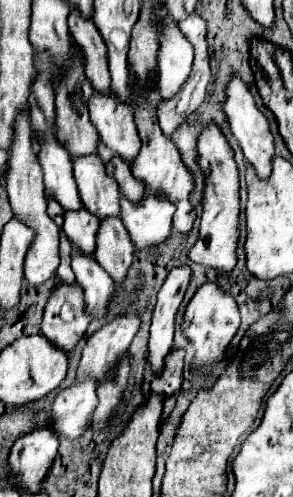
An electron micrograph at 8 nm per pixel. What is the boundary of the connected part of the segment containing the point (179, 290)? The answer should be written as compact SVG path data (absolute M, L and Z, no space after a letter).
M190 264L174 266L168 272L168 278L158 292L158 302L156 302L156 308L152 314L150 342L148 342L148 366L154 368L156 372L162 370L164 358L172 350L176 312L182 304L182 298L186 294L190 280L192 280L192 266Z

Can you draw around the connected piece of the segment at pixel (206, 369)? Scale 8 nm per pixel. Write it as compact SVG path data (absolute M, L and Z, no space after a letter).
M204 282L188 302L184 312L184 322L182 322L182 330L196 350L194 360L196 360L198 374L204 374L204 376L210 374L212 364L226 354L226 346L234 338L238 326L240 326L240 312L238 312L236 298L224 292L216 282Z

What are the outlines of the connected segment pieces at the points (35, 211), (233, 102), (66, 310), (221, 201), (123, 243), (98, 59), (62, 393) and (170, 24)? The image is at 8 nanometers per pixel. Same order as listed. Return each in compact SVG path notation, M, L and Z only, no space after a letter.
M20 110L14 120L14 140L12 140L12 154L6 172L6 190L10 198L10 206L14 210L14 218L22 220L26 226L34 230L34 240L28 248L24 260L24 278L28 284L42 284L56 276L58 268L58 236L60 228L54 220L50 220L46 212L46 194L44 194L44 180L42 180L42 166L38 162L38 154L32 148L32 126L30 116L26 110Z
M232 74L230 80L226 82L224 114L226 114L228 126L230 126L232 134L234 134L234 138L238 140L238 144L240 144L240 148L244 152L244 158L254 166L254 170L256 170L256 174L260 178L266 178L270 174L270 170L272 170L270 164L272 164L272 156L274 156L274 138L272 138L266 116L256 108L254 96L250 94L248 86L242 82L242 78L238 74Z
M56 280L56 286L44 306L42 334L50 336L54 344L70 352L86 332L88 324L90 316L86 314L82 286L78 282L64 284Z
M210 124L198 142L198 156L200 156L200 168L206 176L206 188L204 188L204 212L200 220L200 236L196 244L192 246L188 258L194 264L212 266L218 270L218 276L226 276L236 266L236 244L238 244L238 168L232 156L232 148L228 146L224 134L218 126Z
M108 216L100 222L96 234L96 260L110 272L116 282L122 282L132 264L134 244L118 216Z
M72 8L68 16L68 26L74 42L86 52L86 76L90 76L96 92L106 92L110 88L110 72L108 72L108 48L104 38L100 36L92 18L84 18L80 10Z
M92 376L74 380L72 386L60 388L52 406L54 430L58 436L78 438L96 410L96 380Z
M166 18L162 28L162 44L158 54L158 94L162 100L168 100L188 80L192 68L192 48L174 20Z

